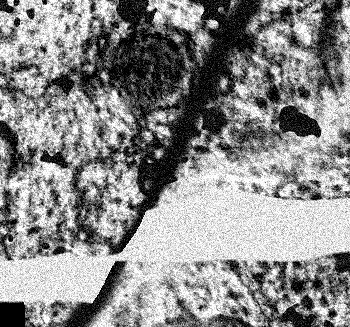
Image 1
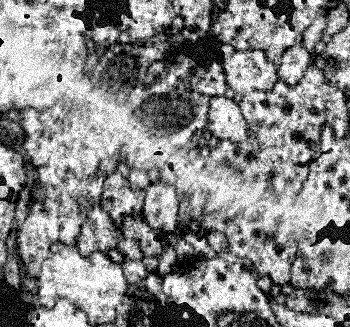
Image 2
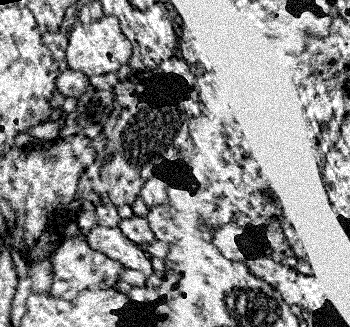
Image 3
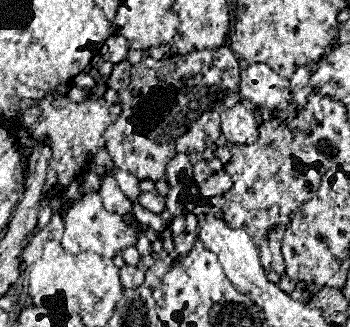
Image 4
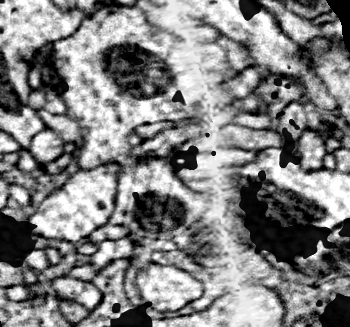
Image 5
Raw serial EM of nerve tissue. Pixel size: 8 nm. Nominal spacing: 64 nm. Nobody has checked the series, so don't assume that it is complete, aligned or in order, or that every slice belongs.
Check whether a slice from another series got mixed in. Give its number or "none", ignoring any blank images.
5

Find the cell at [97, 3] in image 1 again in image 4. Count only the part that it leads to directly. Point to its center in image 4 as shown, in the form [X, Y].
[115, 49]

